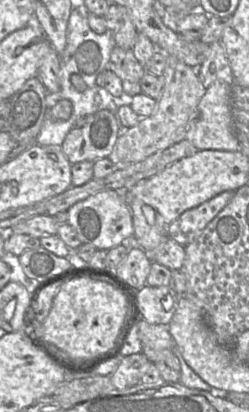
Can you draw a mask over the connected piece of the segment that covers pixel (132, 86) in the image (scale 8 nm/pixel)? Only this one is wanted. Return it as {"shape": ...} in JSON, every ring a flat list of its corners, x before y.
{"shape":[[114,46,106,69,113,71,121,79,126,94,133,97,142,93,140,80,147,71,136,59,132,50]]}

